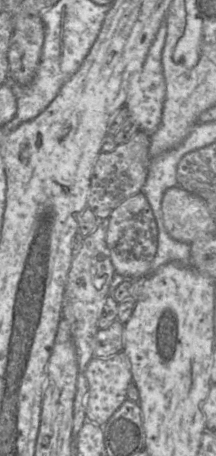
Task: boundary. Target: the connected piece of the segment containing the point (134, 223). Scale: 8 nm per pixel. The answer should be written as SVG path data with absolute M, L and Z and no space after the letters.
M139 192L139 193L131 196L130 198L123 201L117 208L115 208L112 211L108 220L100 220L100 221L106 221L106 228L107 228L106 244L107 244L107 247L108 247L109 252L110 252L110 257L111 257L111 261L112 261L112 264L114 266L115 272L119 275L124 276L126 279L137 279L139 277L144 277L144 276L150 275L151 274L152 262L153 262L154 257L155 257L156 252L157 252L158 230L157 230L157 224L156 224L156 220L154 218L152 209L151 209L150 204L149 204L147 198L145 197L145 195L142 192Z

